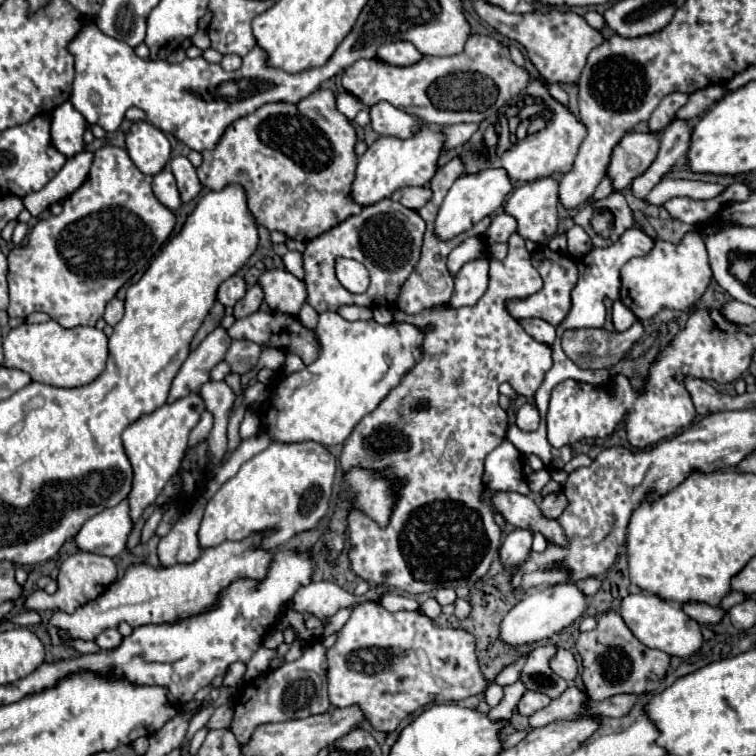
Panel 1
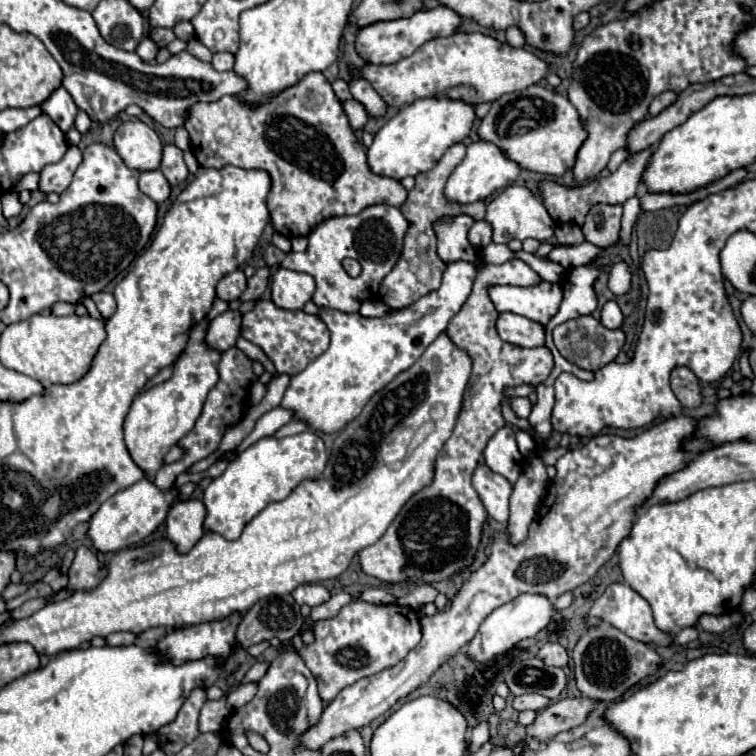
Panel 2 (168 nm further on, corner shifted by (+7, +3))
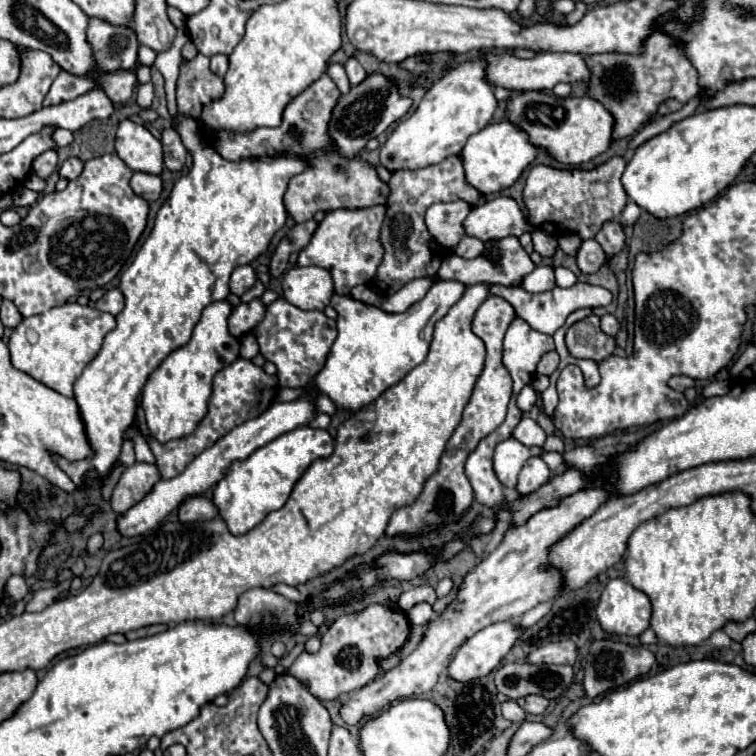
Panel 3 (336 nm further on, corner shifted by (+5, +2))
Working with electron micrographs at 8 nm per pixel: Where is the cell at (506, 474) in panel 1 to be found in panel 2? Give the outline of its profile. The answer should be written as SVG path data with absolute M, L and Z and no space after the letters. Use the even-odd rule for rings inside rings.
M510 426L500 428L484 448L484 464L514 484L522 472L524 456L518 452L514 430Z

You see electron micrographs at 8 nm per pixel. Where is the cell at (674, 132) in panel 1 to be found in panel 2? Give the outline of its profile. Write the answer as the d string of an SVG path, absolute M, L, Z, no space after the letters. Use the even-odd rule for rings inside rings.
M646 148L644 152L638 152L638 154L630 154L616 172L608 174L608 176L602 176L602 178L596 178L592 180L590 184L586 186L580 186L580 188L564 188L564 186L558 186L554 182L542 182L540 184L540 192L544 196L544 206L548 210L548 214L552 216L552 220L558 224L558 220L564 224L564 222L574 222L574 224L582 224L584 222L584 216L588 214L588 210L602 202L602 204L624 204L628 198L632 198L636 194L636 188L640 184L640 178L652 158L652 148Z

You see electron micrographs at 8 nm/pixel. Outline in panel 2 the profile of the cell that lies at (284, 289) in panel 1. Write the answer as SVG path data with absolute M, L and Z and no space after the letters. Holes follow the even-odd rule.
M276 268L270 280L272 302L284 310L300 310L314 292L314 280L308 274Z

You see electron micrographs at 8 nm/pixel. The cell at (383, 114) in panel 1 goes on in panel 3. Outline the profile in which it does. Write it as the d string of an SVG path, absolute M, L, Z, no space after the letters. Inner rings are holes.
M348 57L348 61L344 63L344 69L348 73L348 79L350 79L350 85L358 85L366 79L366 71L364 67L358 63L356 57Z

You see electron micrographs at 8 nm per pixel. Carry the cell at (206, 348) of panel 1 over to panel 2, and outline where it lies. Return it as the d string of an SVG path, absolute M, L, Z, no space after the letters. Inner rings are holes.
M228 310L220 316L216 316L206 330L206 346L218 352L224 352L236 344L240 336L240 314L234 310Z

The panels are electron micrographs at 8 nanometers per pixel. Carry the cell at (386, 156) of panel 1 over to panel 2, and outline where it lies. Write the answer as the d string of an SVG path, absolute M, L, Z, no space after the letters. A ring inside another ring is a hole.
M428 98L428 100L416 100L416 104L408 104L404 108L400 108L396 112L396 116L392 116L374 136L372 146L366 150L368 156L368 168L374 174L380 176L388 176L394 180L402 180L406 176L416 176L420 172L428 172L436 166L436 160L440 160L440 156L456 142L464 140L474 124L474 108L468 104L460 104L460 102L450 102L450 100L436 100L436 98Z

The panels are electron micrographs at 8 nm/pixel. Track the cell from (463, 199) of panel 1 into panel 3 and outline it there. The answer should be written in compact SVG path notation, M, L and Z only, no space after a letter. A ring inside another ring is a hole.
M506 119L500 123L490 123L480 133L472 135L466 141L466 147L462 149L466 179L484 195L498 193L516 183L516 179L524 173L524 169L536 159L536 153L538 147L530 143L528 133L518 129L514 123Z

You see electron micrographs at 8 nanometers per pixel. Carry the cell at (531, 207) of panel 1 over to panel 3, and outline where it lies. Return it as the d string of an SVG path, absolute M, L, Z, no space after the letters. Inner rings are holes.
M498 197L476 205L464 219L464 231L480 241L504 239L508 235L520 237L524 231L534 231L530 221L510 197Z

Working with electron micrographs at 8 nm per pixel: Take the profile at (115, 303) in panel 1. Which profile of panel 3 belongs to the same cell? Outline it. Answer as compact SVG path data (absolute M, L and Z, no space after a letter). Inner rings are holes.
M110 289L102 299L96 301L96 307L100 311L106 311L106 313L112 313L112 315L118 315L124 307L124 295L120 289Z

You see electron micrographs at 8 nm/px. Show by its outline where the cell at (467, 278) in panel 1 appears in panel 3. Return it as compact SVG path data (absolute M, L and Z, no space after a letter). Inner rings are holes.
M436 281L426 297L402 313L388 313L380 307L366 305L350 295L334 295L330 305L338 311L338 337L324 369L314 377L320 393L328 395L338 407L360 411L376 401L388 387L400 383L416 365L426 359L432 327L462 297L466 285L458 281Z

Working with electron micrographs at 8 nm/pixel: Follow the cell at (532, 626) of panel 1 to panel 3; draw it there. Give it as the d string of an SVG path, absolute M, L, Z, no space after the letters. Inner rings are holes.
M498 621L480 629L460 647L448 665L448 677L460 683L486 677L500 665L520 633L522 629L518 629L512 621Z

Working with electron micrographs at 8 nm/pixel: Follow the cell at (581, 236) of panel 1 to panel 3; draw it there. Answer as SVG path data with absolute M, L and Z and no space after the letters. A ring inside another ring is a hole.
M566 233L566 235L558 237L558 247L560 247L566 255L570 255L570 257L576 257L576 253L578 253L578 249L580 249L580 243L582 243L582 239L580 239L578 235L574 235L574 233Z

